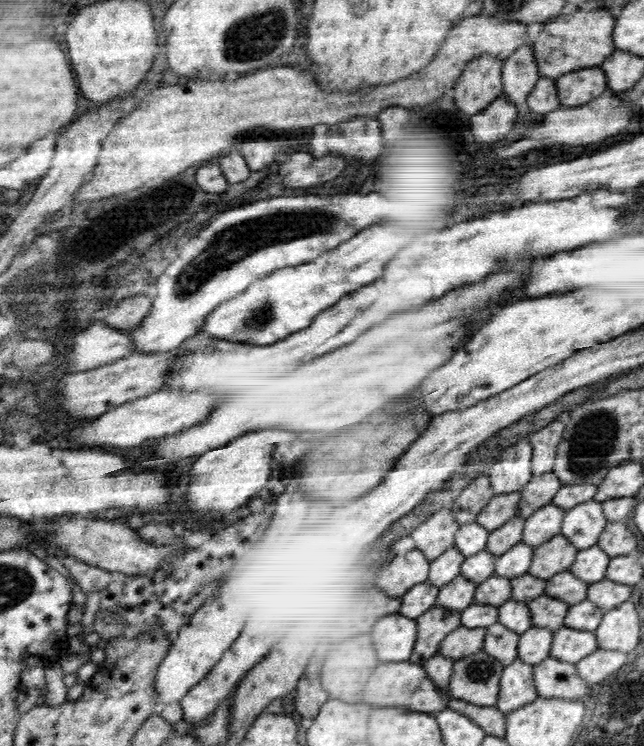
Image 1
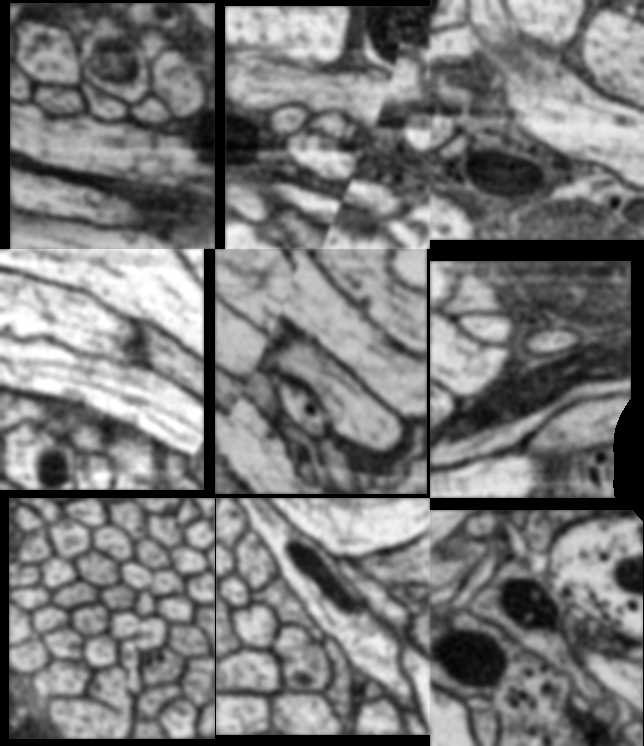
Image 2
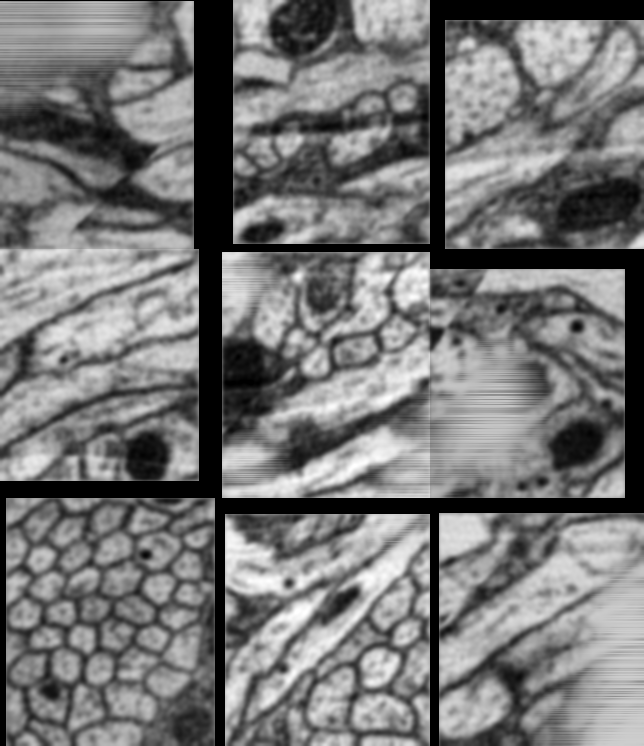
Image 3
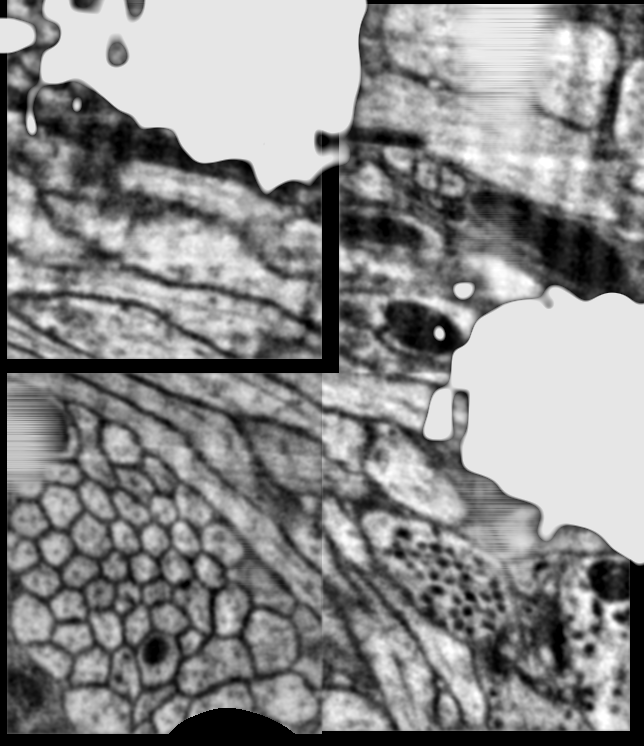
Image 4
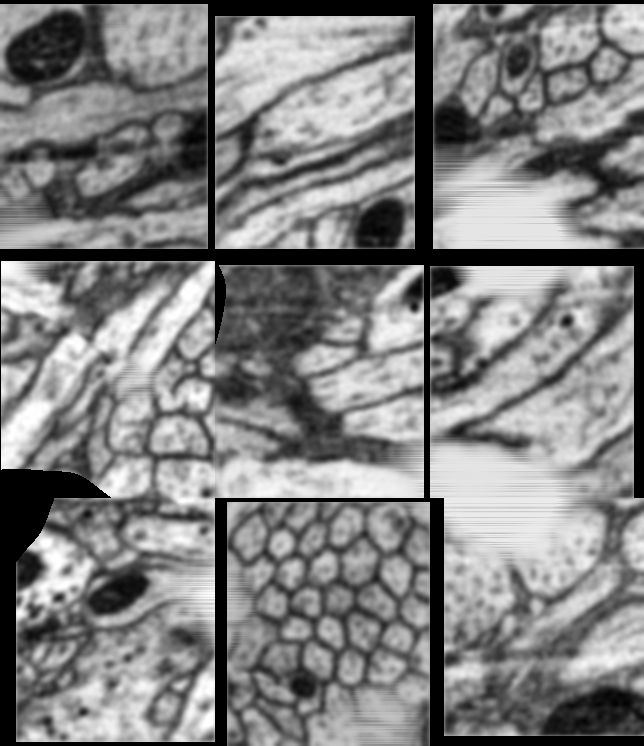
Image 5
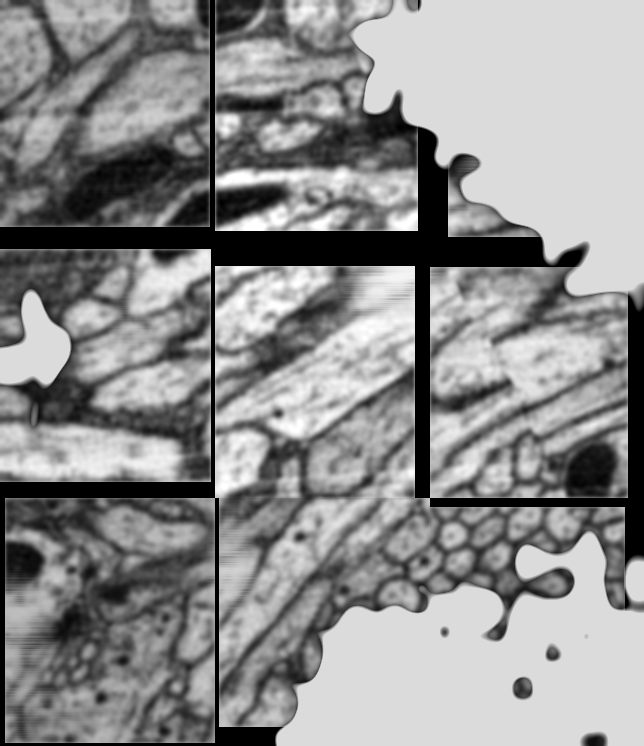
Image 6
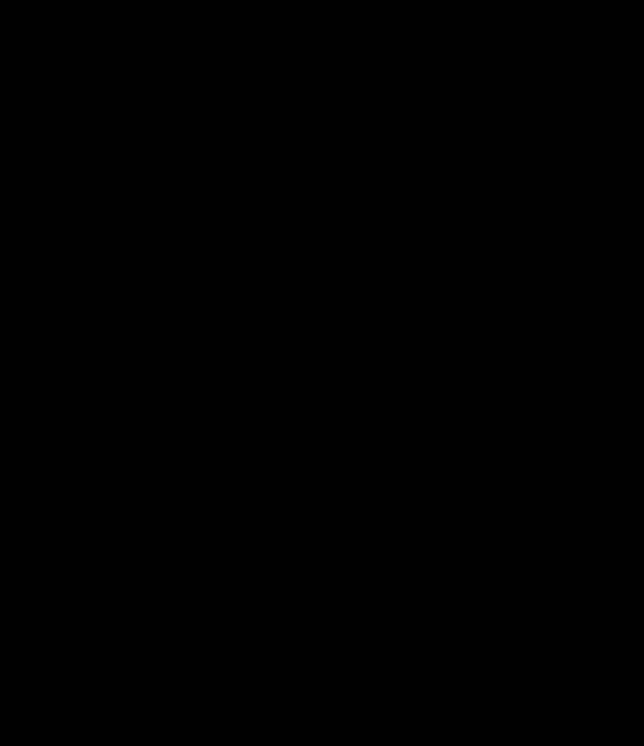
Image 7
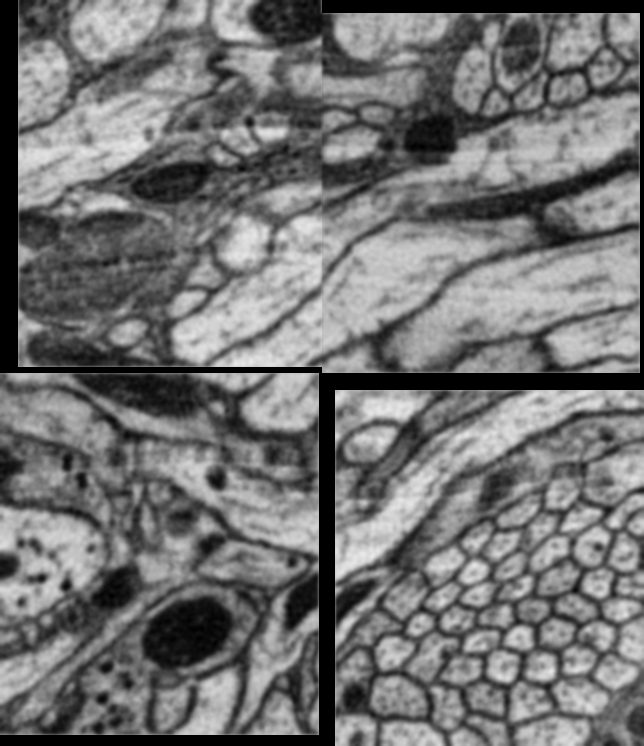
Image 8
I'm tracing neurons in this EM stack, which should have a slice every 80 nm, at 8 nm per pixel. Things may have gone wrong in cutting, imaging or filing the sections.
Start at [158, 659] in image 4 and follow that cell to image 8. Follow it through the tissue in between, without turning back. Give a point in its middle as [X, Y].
[484, 698]

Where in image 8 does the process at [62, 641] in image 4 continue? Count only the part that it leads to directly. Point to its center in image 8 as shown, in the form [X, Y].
[579, 660]

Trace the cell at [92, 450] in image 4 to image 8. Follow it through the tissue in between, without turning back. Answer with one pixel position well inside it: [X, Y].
[544, 524]

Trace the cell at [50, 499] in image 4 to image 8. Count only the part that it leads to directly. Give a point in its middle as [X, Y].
[589, 547]

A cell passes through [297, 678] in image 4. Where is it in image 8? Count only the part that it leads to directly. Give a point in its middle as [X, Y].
[346, 738]

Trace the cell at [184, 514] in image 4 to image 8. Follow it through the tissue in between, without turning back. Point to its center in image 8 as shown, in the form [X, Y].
[440, 566]

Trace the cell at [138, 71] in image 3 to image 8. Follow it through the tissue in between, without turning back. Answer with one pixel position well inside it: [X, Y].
[183, 302]

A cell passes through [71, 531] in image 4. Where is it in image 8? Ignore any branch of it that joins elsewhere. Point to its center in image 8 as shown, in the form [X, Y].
[551, 583]

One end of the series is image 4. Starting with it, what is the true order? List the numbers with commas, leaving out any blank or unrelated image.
4, 1, 6, 5, 3, 2, 8

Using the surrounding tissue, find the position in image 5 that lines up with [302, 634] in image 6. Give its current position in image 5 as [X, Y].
[89, 426]

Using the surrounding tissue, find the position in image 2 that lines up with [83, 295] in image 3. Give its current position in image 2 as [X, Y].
[101, 291]

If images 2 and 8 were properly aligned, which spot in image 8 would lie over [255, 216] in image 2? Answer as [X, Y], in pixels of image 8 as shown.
[395, 212]

